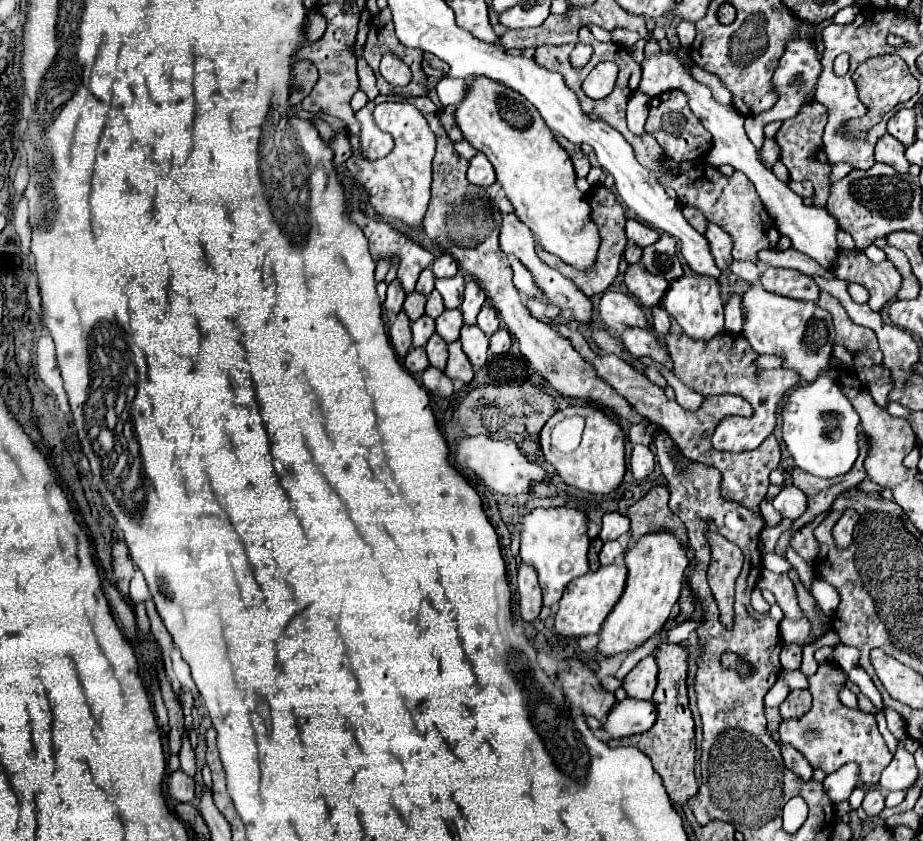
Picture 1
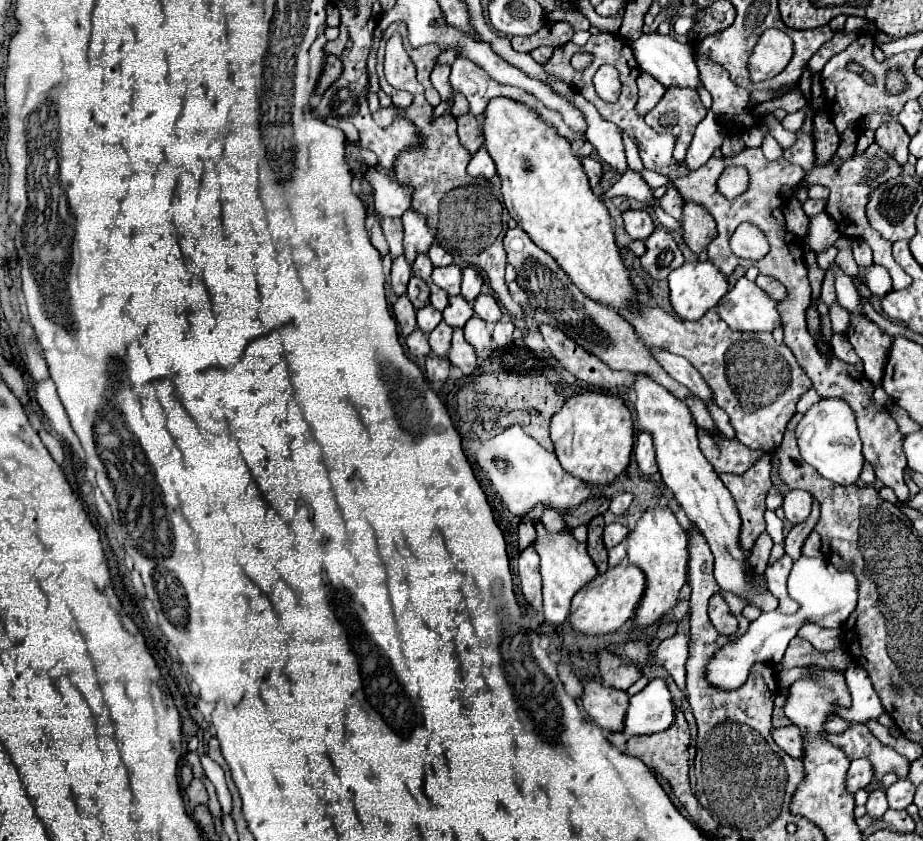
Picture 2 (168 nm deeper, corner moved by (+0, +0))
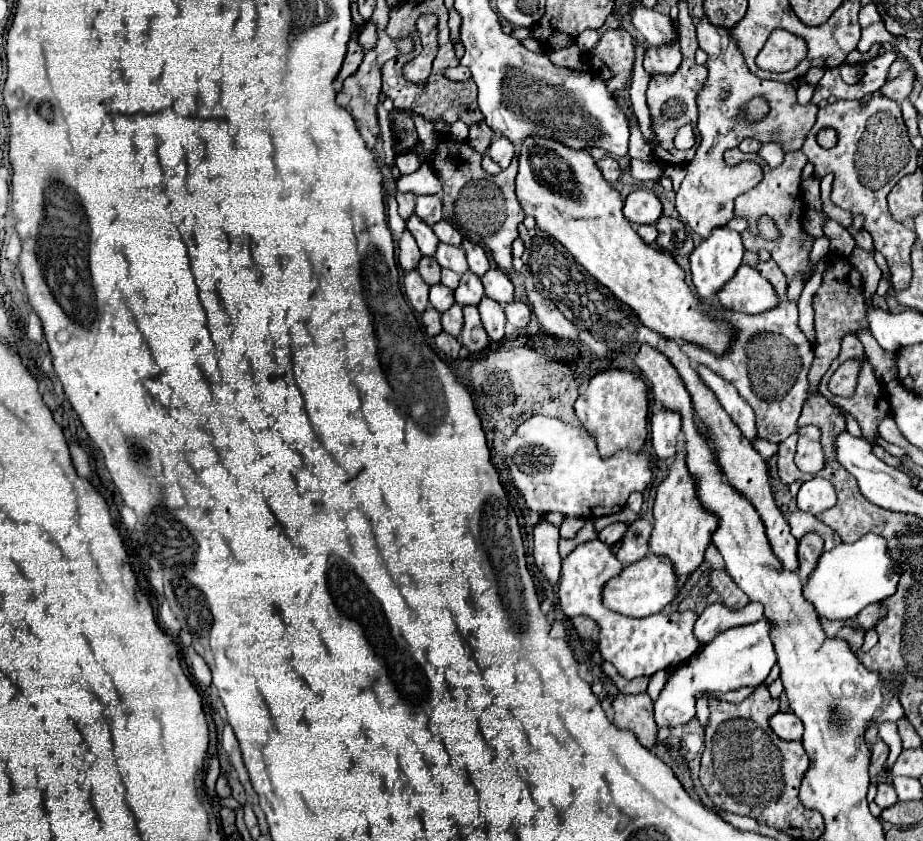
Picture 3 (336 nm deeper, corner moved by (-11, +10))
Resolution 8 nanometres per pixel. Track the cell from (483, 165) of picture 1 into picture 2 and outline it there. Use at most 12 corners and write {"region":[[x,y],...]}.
{"region":[[486,148],[472,156],[468,172],[474,178],[496,176],[490,154]]}

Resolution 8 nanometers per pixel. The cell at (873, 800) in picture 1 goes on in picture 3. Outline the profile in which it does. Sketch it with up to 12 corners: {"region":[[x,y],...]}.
{"region":[[879,784],[875,802],[889,808],[897,802],[897,792],[891,784]]}

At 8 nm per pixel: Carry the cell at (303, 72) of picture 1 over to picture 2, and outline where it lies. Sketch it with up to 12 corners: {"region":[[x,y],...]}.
{"region":[[326,56],[322,76],[314,88],[322,96],[326,88],[340,76],[342,62]]}

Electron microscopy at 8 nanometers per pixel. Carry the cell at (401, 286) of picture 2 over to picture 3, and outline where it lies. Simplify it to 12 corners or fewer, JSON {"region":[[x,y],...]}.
{"region":[[407,230],[399,240],[399,264],[405,272],[415,270],[421,252]]}

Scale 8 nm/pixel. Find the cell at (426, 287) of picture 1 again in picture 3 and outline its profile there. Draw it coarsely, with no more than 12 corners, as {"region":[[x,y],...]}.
{"region":[[413,212],[407,230],[417,240],[421,254],[433,256],[439,238]]}

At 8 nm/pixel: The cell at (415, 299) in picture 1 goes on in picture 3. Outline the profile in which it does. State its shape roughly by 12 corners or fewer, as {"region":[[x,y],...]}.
{"region":[[433,256],[419,260],[417,272],[429,286],[441,278],[441,266]]}

